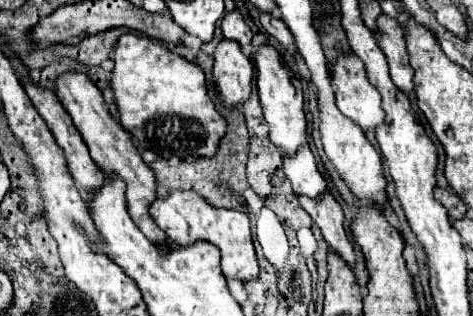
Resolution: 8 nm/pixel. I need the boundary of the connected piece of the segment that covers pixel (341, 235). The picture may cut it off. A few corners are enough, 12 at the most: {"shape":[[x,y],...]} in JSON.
{"shape":[[298,196],[322,236],[350,268],[354,246],[342,224],[340,204]]}

